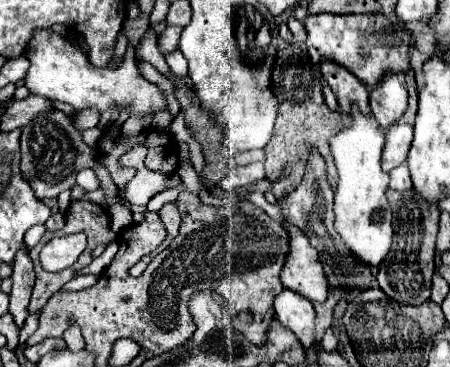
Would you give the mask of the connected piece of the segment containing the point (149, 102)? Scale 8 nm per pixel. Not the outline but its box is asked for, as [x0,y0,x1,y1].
[24,28,168,116]

